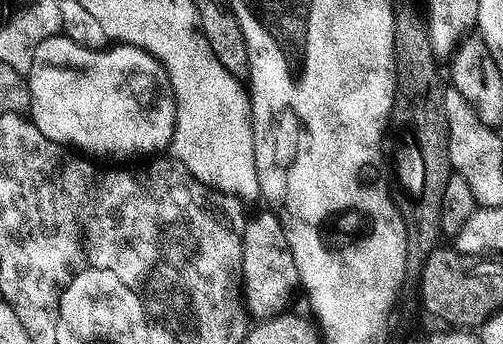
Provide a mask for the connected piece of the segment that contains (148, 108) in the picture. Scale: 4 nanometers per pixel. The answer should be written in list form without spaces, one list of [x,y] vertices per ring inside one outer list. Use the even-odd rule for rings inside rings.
[[[62,33],[37,45],[31,58],[31,70],[26,72],[31,94],[29,118],[38,131],[55,143],[78,149],[84,156],[99,159],[131,159],[134,155],[154,156],[172,146],[175,138],[175,101],[170,94],[158,91],[151,83],[167,83],[167,70],[148,51],[127,43],[95,50],[82,47]]]

